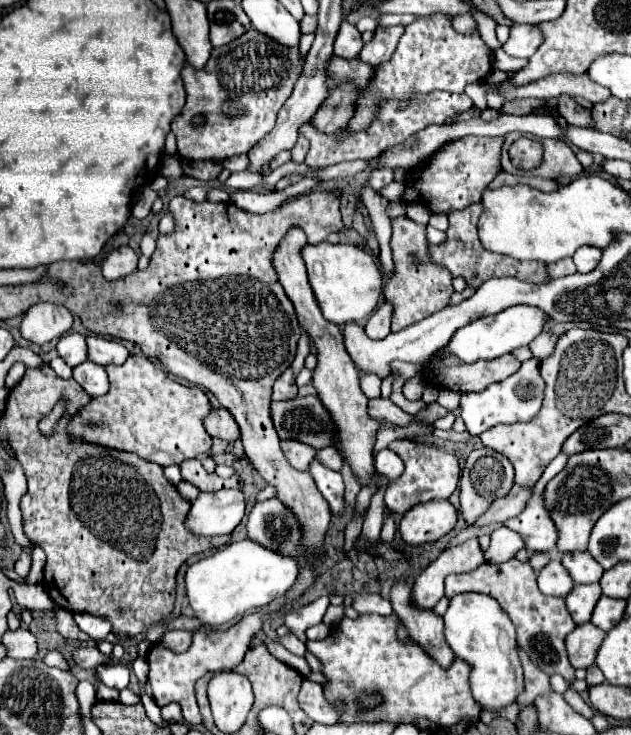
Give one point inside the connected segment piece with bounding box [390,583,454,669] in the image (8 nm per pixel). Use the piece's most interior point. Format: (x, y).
(425, 627)

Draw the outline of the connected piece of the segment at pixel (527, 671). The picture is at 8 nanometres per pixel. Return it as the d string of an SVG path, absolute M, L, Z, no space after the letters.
M520 651L520 659L522 659L522 667L524 667L524 683L526 683L526 689L518 697L518 705L520 707L526 707L526 705L532 705L536 697L552 693L552 687L550 687L548 675L544 671L538 671L538 667L534 667L530 663L530 659L526 659L526 653L524 651Z

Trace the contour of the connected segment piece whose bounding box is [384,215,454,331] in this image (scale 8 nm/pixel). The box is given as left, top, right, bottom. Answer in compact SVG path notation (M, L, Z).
M406 215L392 219L392 237L390 247L394 255L396 273L386 281L386 301L394 305L392 315L392 331L402 331L404 327L422 321L424 317L444 309L454 293L452 275L444 267L434 267L430 259L426 259L426 227L412 221Z

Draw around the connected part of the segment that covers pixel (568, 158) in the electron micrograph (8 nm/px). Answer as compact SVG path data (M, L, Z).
M520 132L508 133L502 145L502 169L513 175L534 175L534 177L546 177L546 179L558 179L558 177L576 177L583 171L583 167L574 155L574 151L560 139L538 139L544 147L544 159L542 165L532 171L522 171L510 163L508 159L508 147L522 137Z

